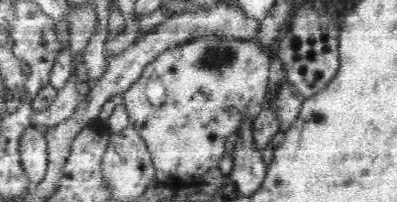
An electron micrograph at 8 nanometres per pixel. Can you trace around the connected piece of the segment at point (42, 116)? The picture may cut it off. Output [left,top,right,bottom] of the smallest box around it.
[32,50,89,129]

